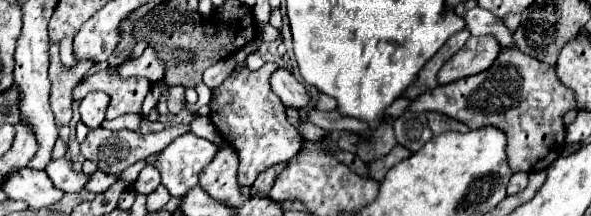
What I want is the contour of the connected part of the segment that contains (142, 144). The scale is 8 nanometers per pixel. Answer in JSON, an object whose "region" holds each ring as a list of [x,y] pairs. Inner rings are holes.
{"region":[[[177,123],[173,127],[167,127],[165,131],[159,131],[159,133],[147,133],[147,135],[141,135],[137,131],[131,131],[131,129],[121,129],[121,131],[109,131],[105,127],[99,127],[99,129],[93,129],[89,131],[87,139],[81,143],[81,155],[85,159],[91,159],[97,163],[97,167],[107,173],[107,175],[119,175],[123,173],[123,169],[127,169],[129,165],[141,161],[141,159],[147,159],[149,155],[153,153],[159,153],[163,151],[175,137],[179,137],[181,133],[187,133],[189,131],[189,125],[183,125],[183,123]]]}

